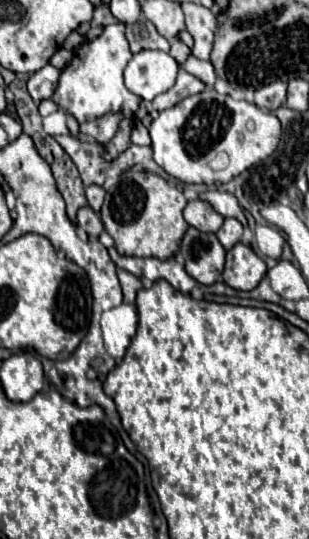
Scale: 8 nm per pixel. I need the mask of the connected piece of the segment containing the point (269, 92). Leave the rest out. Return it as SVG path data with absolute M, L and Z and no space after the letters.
M272 82L268 86L262 86L260 90L256 90L256 100L254 104L262 110L276 110L278 106L282 106L286 102L286 92L288 92L288 84L286 82Z

